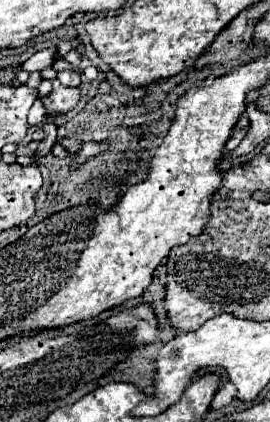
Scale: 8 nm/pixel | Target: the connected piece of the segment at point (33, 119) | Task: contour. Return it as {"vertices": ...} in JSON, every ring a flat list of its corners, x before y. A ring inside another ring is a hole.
{"vertices":[[38,98,38,100,32,104,30,112,28,112,28,128,32,128,32,126,40,126,44,120,46,120,46,112,44,112,42,100]]}

